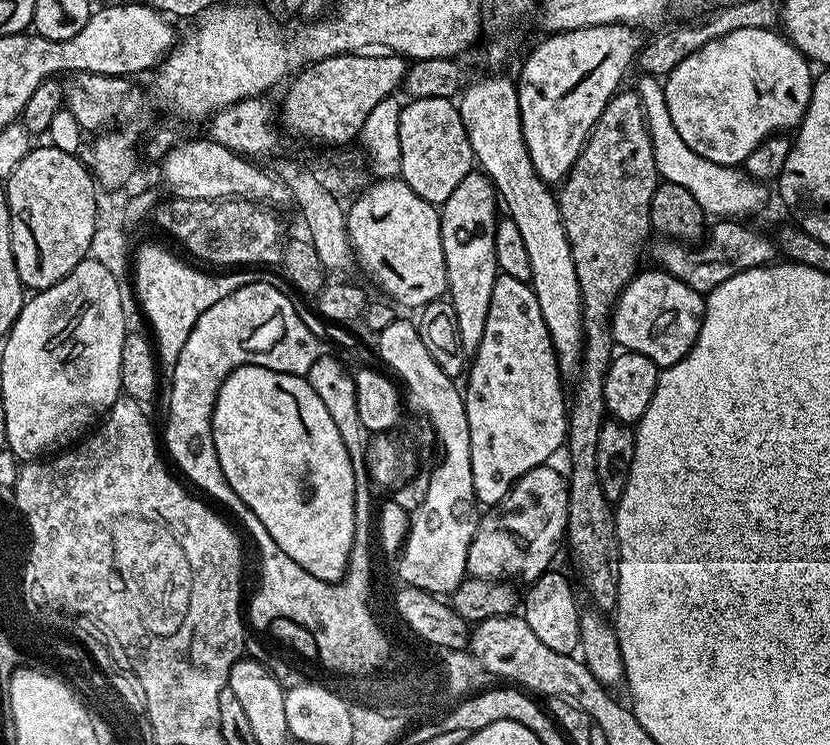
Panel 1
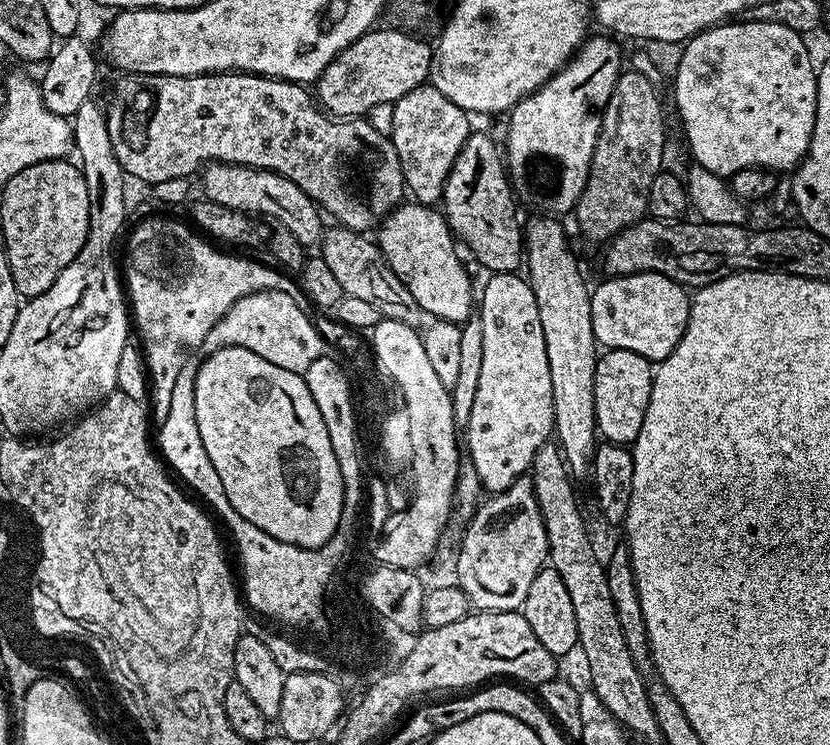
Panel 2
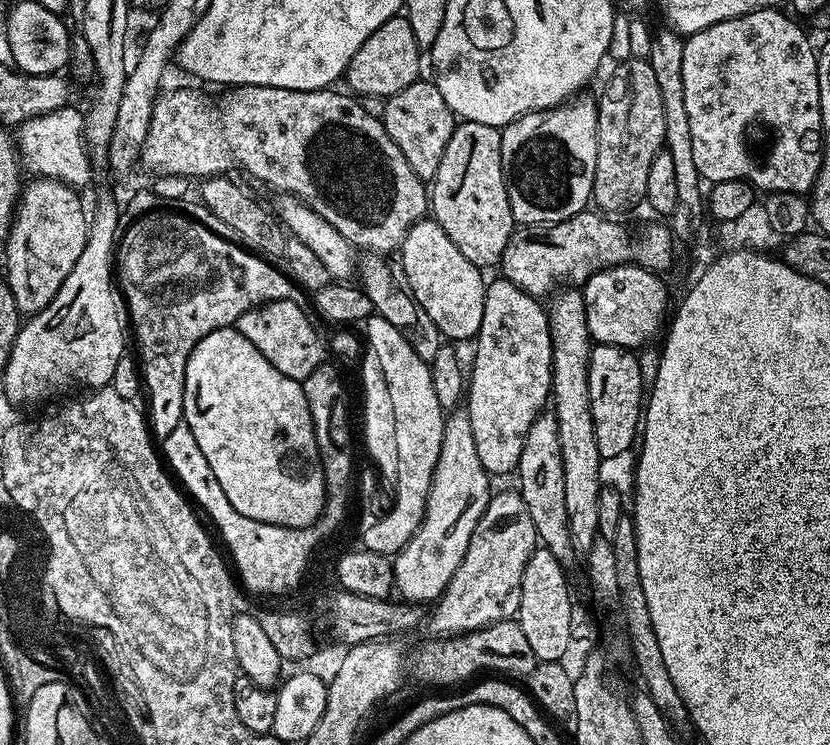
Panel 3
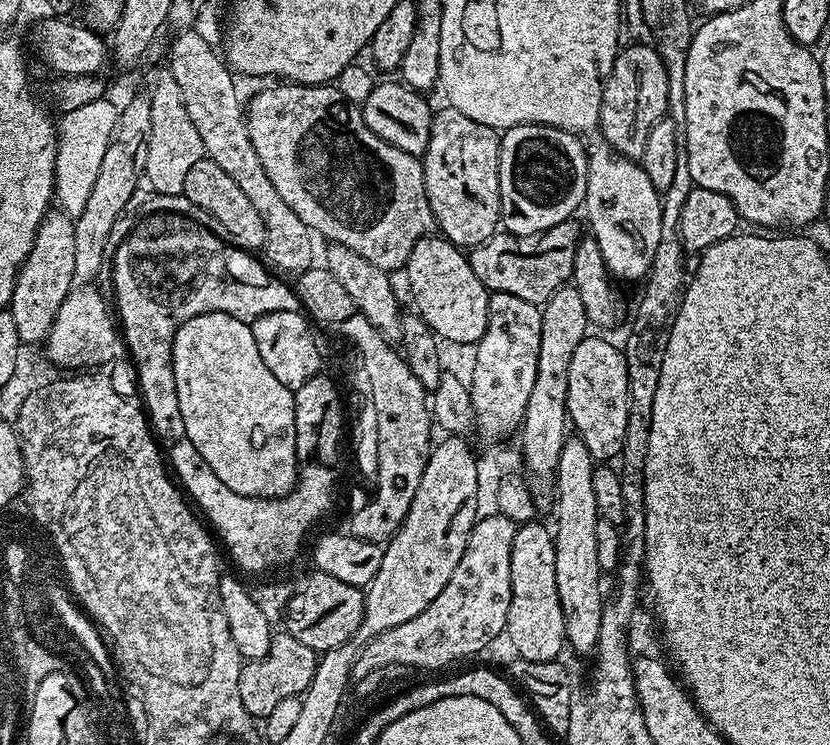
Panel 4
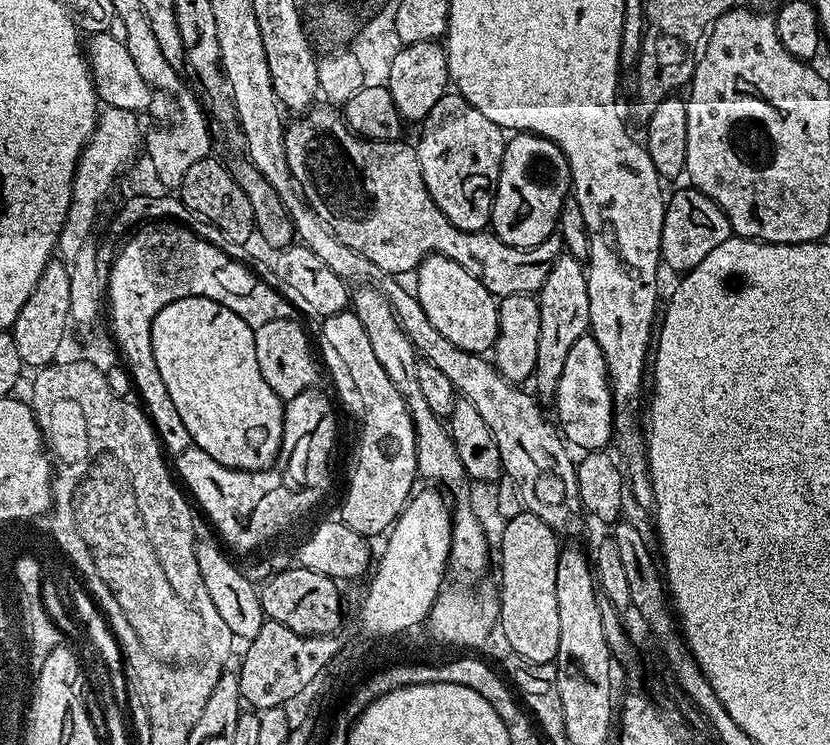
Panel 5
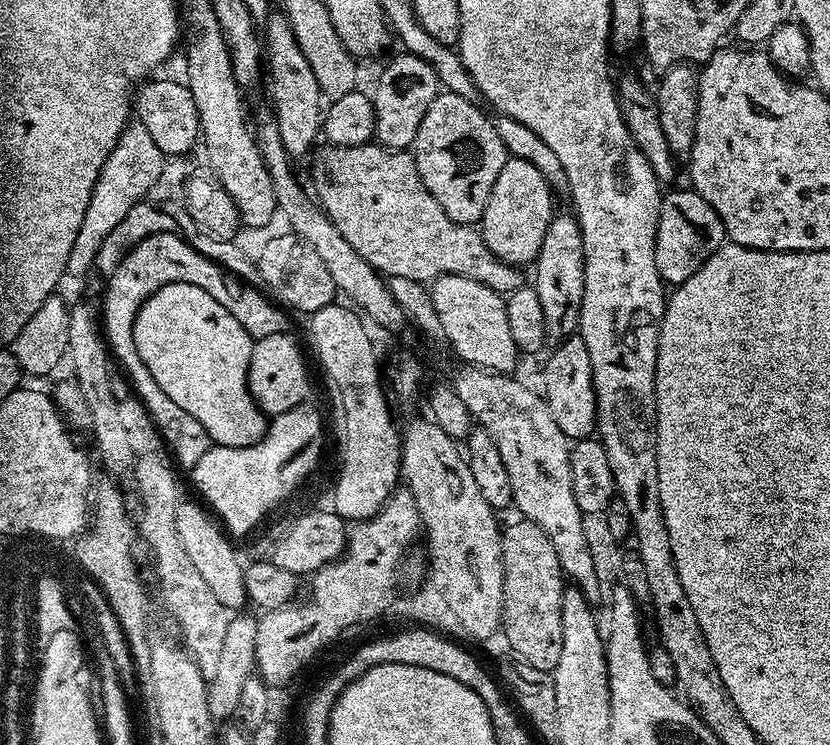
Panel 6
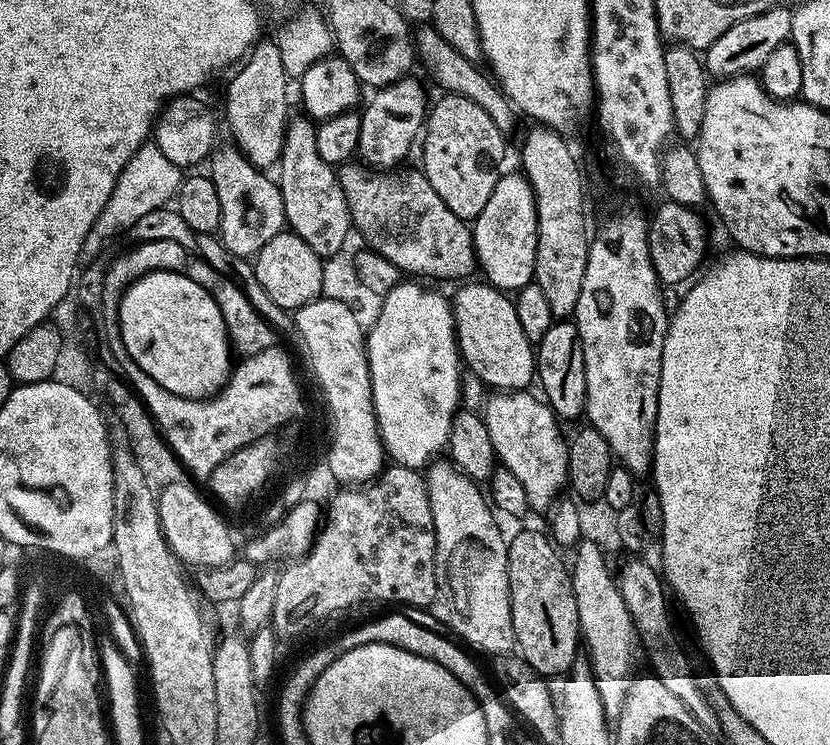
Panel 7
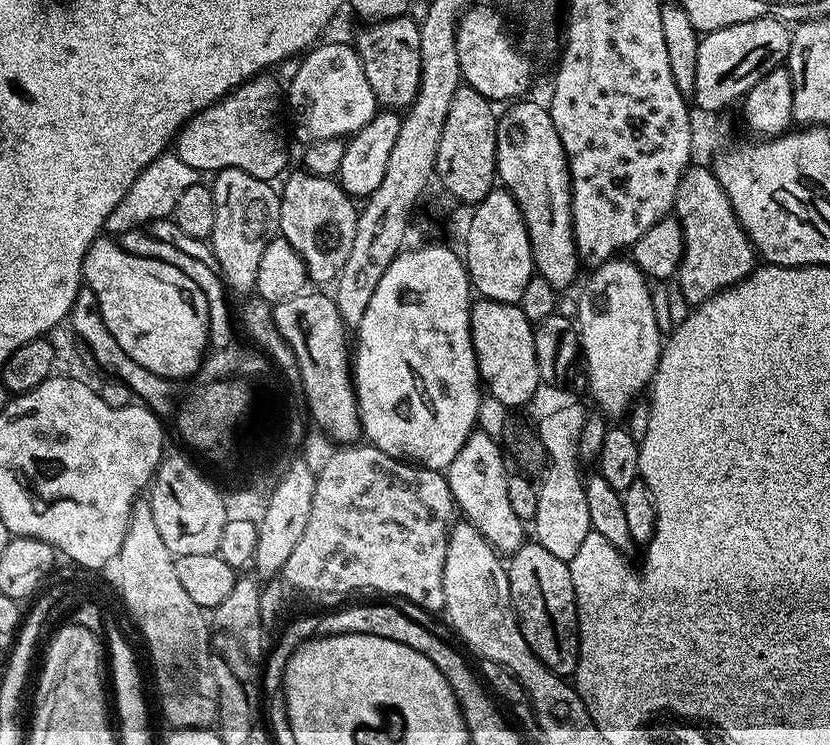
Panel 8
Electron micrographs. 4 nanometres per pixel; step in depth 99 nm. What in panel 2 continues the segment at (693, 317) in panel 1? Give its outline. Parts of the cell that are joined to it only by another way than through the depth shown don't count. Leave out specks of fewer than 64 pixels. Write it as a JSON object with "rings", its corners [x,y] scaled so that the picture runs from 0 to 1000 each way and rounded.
{"rings":[[[770,365],[728,373],[712,393],[711,421],[719,463],[729,468],[764,470],[764,475],[773,475],[773,481],[794,486],[822,459],[834,416],[831,392],[824,383],[792,365]]]}

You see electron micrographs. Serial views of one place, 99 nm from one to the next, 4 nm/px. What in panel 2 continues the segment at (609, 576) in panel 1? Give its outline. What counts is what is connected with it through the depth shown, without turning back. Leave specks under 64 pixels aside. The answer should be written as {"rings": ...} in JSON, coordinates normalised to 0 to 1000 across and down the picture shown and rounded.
{"rings":[[[760,94],[748,95],[742,106],[742,118],[735,126],[723,157],[723,179],[711,217],[711,234],[692,281],[700,314],[718,328],[727,329],[752,306],[758,306],[760,301],[767,301],[781,290],[783,248],[801,224],[800,145],[795,141],[795,129],[790,123],[794,123],[792,114],[786,113],[783,105]]]}

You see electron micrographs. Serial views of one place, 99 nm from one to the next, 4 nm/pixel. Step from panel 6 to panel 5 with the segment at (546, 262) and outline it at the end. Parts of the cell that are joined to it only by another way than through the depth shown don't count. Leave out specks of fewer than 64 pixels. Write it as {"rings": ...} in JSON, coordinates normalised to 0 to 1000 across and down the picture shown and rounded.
{"rings":[[[677,341],[667,352],[663,368],[658,368],[658,379],[648,393],[651,405],[651,431],[648,432],[648,481],[643,526],[647,533],[669,533],[672,510],[677,507],[677,495],[682,479],[687,477],[687,464],[696,459],[696,454],[710,450],[711,442],[711,395],[708,393],[708,366],[705,356],[688,341]]]}

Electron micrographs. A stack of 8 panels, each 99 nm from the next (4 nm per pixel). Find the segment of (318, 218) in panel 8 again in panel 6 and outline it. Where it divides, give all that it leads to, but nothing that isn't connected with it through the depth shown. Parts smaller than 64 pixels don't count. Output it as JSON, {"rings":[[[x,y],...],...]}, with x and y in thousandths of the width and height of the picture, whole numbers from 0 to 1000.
{"rings":[[[329,15],[323,23],[316,38],[316,54],[320,60],[320,107],[328,111],[328,145],[333,149],[330,160],[335,180],[340,180],[340,196],[348,211],[370,211],[388,183],[388,125],[384,113],[340,15]]]}

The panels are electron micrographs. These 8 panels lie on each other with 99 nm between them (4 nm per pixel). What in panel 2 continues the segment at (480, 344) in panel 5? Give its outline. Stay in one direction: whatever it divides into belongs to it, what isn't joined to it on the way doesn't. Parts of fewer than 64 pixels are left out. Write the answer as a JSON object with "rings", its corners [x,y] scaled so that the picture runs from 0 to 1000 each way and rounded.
{"rings":[[[487,271],[473,282],[457,302],[455,326],[465,352],[480,368],[482,377],[499,395],[507,420],[528,430],[541,430],[552,436],[558,436],[571,419],[571,392],[569,397],[569,376],[549,340],[551,323],[547,321],[540,297],[524,278],[505,271]]]}

